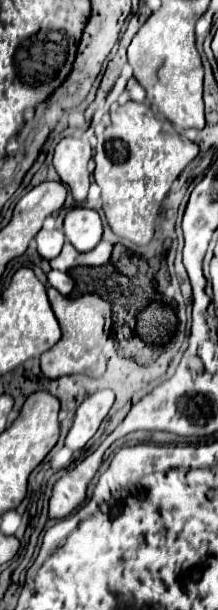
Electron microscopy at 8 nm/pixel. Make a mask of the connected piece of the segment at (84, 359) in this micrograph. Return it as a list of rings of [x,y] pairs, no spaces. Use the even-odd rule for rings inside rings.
[[[47,287],[47,295],[51,301],[51,307],[55,311],[55,317],[61,325],[63,337],[61,341],[45,351],[41,355],[41,371],[47,379],[57,379],[63,375],[75,375],[83,373],[89,377],[99,377],[105,371],[105,357],[101,353],[95,353],[95,347],[101,347],[101,343],[107,341],[111,331],[111,305],[103,301],[99,295],[83,295],[77,299],[69,299],[55,291],[53,287]]]

